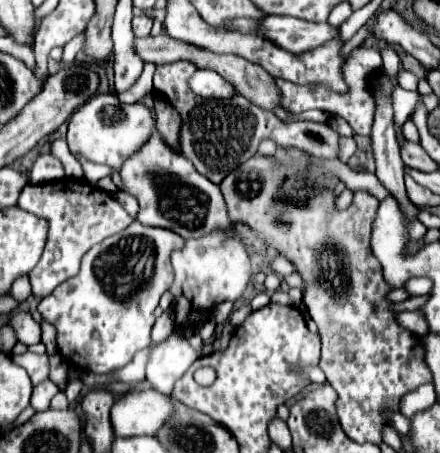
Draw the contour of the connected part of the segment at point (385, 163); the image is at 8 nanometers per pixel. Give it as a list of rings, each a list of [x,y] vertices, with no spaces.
[[[384,95],[376,99],[376,115],[372,123],[370,141],[372,141],[374,161],[376,161],[376,177],[386,189],[392,191],[402,211],[408,217],[416,217],[418,209],[412,205],[404,189],[404,163],[400,161],[400,151],[396,143],[392,99],[384,99]]]

